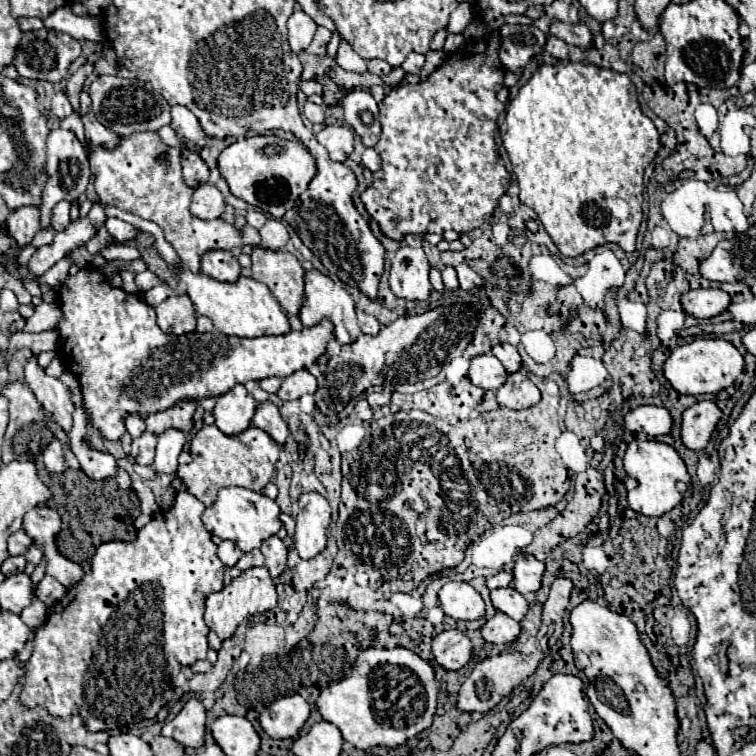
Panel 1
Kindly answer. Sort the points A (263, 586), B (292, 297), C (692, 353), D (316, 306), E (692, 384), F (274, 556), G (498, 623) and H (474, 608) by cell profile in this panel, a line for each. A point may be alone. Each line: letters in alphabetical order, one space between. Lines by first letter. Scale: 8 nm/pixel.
A
B
C E
D
F
G
H

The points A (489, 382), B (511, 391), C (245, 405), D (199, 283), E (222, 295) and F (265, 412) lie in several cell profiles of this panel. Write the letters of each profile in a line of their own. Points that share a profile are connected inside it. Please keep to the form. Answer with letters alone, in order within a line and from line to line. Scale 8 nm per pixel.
A
B
C
D E
F

